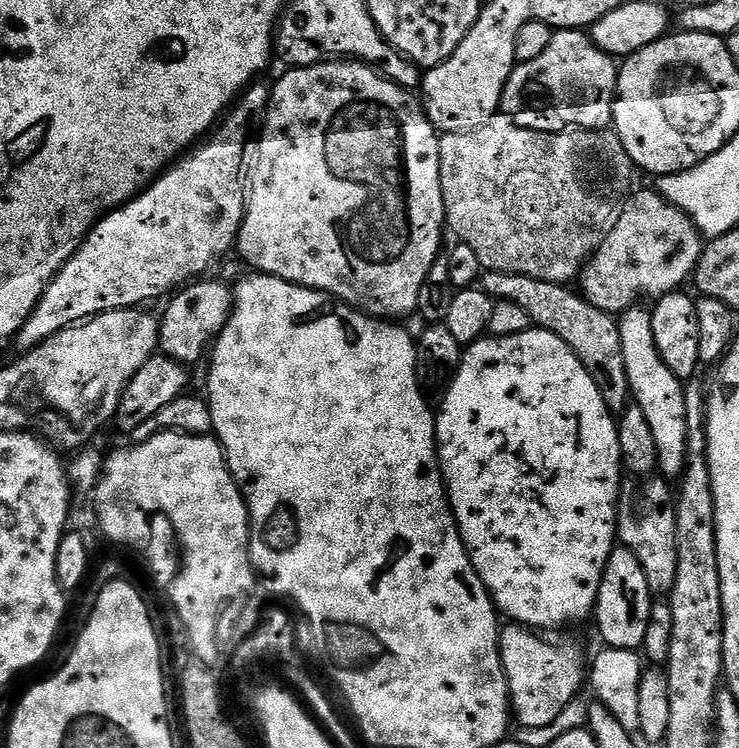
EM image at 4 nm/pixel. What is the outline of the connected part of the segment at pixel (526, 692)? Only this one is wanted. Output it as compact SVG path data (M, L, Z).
M505 623L500 630L500 657L508 683L508 696L512 700L512 715L515 723L524 728L551 729L555 720L561 719L564 711L572 704L572 699L586 684L586 660L584 652L576 644L551 644L543 640L539 631L526 628L523 624Z

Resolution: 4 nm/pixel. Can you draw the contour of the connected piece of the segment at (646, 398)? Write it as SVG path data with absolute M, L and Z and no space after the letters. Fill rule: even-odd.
M647 307L627 308L625 312L619 313L618 319L622 334L622 359L626 362L626 378L630 378L635 407L640 408L642 414L646 414L650 430L654 430L654 443L658 445L659 471L665 477L679 478L683 476L684 466L688 462L685 381L678 379L674 370L670 370L666 362L662 362L658 346L654 346L652 313Z

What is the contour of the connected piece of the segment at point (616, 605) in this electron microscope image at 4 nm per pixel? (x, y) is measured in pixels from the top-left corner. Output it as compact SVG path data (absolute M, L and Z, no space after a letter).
M613 547L602 574L602 586L598 590L594 609L594 621L596 620L596 628L604 639L603 643L607 647L622 650L643 649L653 603L650 586L646 586L646 570L642 570L638 558L634 558L628 548Z

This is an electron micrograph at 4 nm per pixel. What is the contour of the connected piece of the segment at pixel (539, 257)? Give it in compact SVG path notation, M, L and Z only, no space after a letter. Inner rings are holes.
M497 114L493 116L490 122L486 122L478 130L470 130L469 132L445 132L440 136L440 181L442 182L442 198L444 199L444 219L446 221L446 228L449 233L452 232L456 235L455 239L461 244L465 244L474 251L474 254L478 257L478 262L483 271L498 272L498 273L518 273L520 276L532 276L537 280L546 280L554 282L555 284L567 285L569 282L575 281L580 273L583 271L583 267L587 261L587 258L594 252L599 245L602 238L601 232L599 233L594 228L604 228L607 229L609 225L615 221L618 213L621 211L622 205L625 203L624 195L628 192L628 187L632 184L632 172L634 173L634 165L630 154L626 154L626 146L622 146L622 142L618 138L618 134L614 130L564 130L561 136L543 136L540 132L535 132L532 128L519 128L516 125L517 121L513 117L506 116L503 114ZM564 210L573 210L572 217L568 219L566 213L562 212Z

